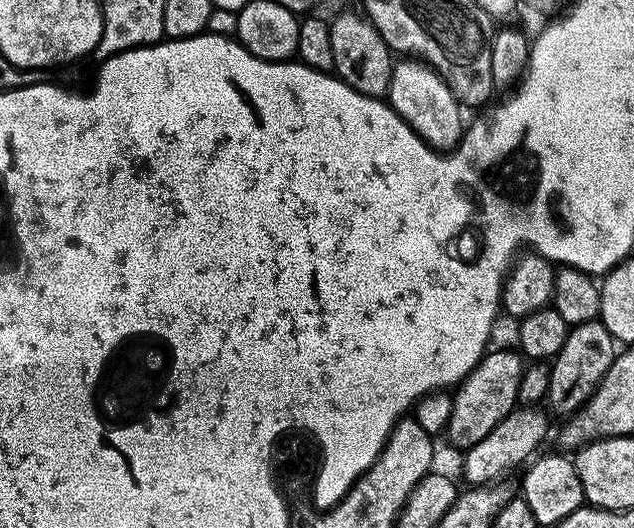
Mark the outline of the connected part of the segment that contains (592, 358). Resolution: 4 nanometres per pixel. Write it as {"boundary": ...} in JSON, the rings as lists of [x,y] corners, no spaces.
{"boundary":[[[602,321],[582,323],[571,327],[565,337],[565,345],[561,345],[561,353],[557,353],[549,370],[551,380],[545,400],[551,406],[550,414],[570,417],[590,399],[591,394],[599,388],[599,382],[613,365],[617,354],[617,340],[605,329]]]}

